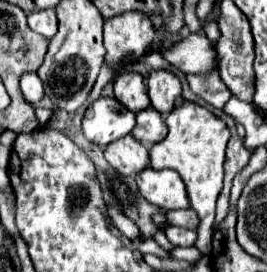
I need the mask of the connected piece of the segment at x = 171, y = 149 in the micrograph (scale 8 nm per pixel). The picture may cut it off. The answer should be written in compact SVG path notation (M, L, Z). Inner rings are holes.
M183 100L169 116L167 116L169 134L165 140L153 144L151 152L151 166L155 170L175 170L185 182L187 196L191 208L199 214L199 228L197 228L197 248L205 254L211 246L213 236L213 220L215 220L215 202L223 188L223 162L225 162L225 148L229 142L229 128L227 124L217 118L211 110L201 104Z

